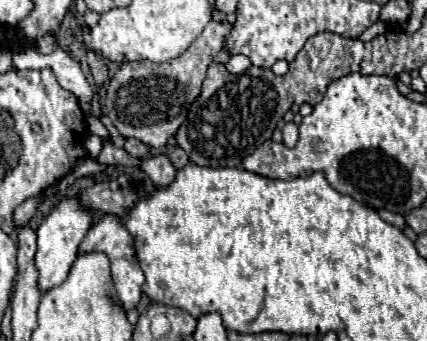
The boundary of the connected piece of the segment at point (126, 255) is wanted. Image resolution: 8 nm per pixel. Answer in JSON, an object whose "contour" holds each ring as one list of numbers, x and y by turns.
{"contour":[[104,216,96,226,92,226,88,230,88,234,84,236,80,248,78,248,78,254,90,254,90,252,102,252,108,256,110,260,110,274,112,274,112,284,114,284,114,290,116,290,116,298,118,298,118,304,124,312,136,308,136,304,140,302,140,296,142,296,142,284,144,284,144,274,138,266,138,260,136,260,136,252,134,252,134,240,132,236,128,234,128,230,122,226,122,220,118,216]]}

